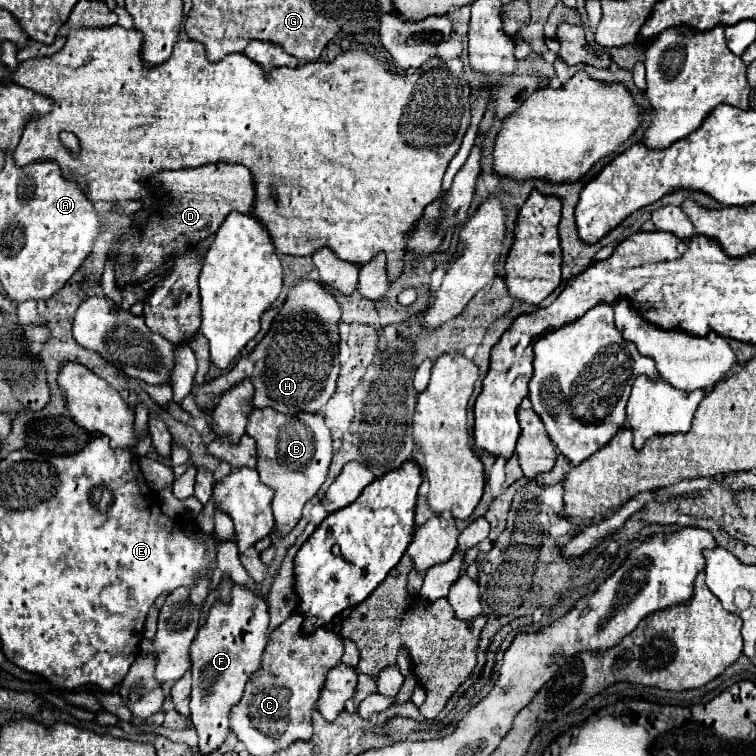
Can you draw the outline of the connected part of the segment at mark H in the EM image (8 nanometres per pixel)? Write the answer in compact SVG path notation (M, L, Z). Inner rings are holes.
M302 277L288 293L284 305L274 317L270 331L254 347L254 351L240 359L232 371L222 377L204 383L196 391L196 403L200 409L212 399L250 377L254 383L254 407L272 407L280 413L322 413L328 399L334 395L340 373L340 315L342 309L334 295L310 277Z

